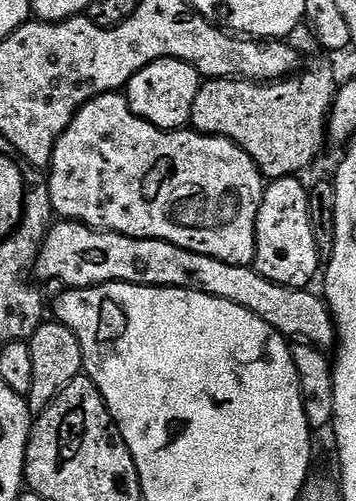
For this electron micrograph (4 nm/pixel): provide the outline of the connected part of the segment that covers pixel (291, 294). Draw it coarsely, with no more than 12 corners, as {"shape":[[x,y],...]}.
{"shape":[[53,224],[44,281],[193,289],[285,338],[337,342],[328,302],[174,243]]}

